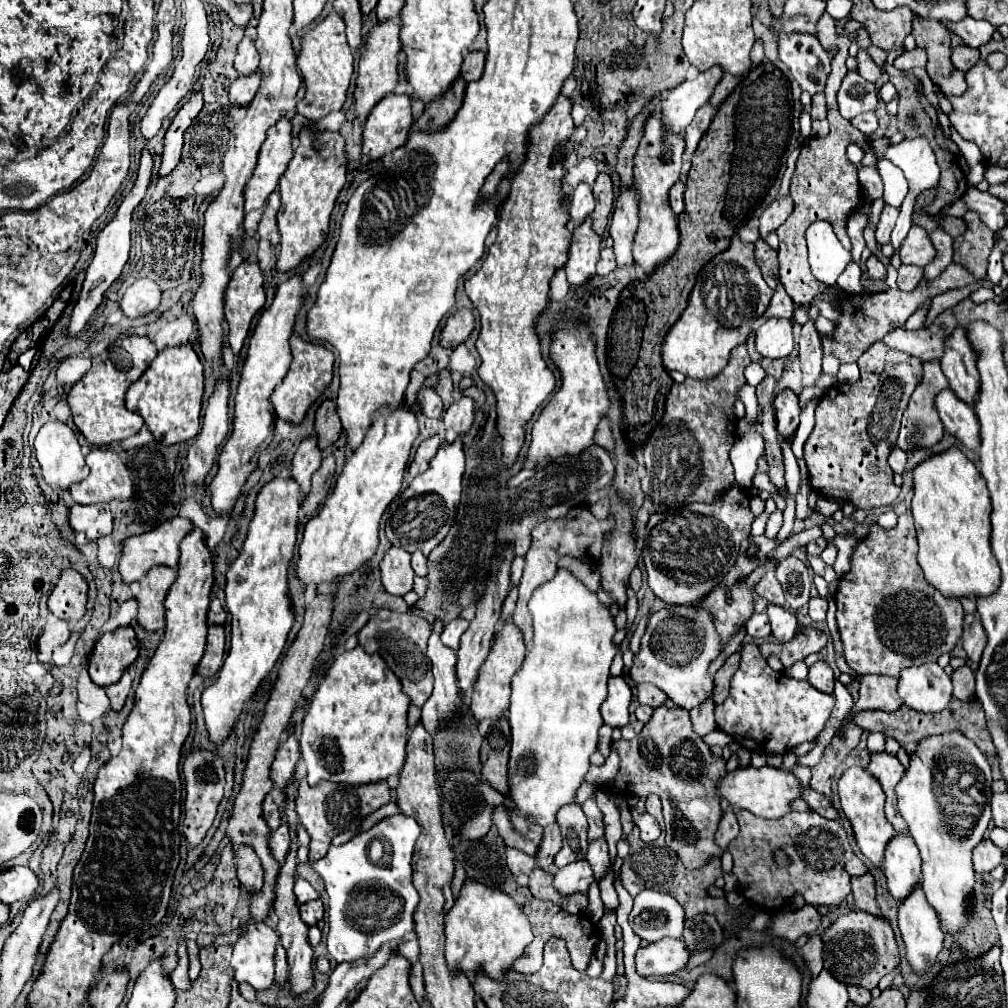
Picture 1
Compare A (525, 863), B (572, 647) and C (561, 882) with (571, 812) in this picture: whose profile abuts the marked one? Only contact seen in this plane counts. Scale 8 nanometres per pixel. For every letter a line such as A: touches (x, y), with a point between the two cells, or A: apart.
A: apart
B: touches (561, 807)
C: touches (568, 864)

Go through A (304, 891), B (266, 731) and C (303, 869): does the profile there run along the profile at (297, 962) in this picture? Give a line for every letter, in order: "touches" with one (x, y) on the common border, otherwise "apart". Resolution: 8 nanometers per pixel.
A: touches (294, 893)
B: touches (274, 890)
C: touches (295, 871)

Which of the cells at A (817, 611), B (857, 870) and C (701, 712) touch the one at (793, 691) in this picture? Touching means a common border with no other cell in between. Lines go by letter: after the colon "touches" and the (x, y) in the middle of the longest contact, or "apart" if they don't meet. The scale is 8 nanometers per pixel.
A: apart
B: apart
C: touches (715, 718)

